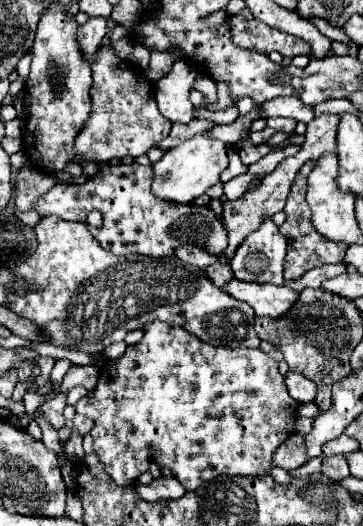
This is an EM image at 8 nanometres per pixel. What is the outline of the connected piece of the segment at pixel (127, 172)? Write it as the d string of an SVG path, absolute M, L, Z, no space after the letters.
M138 163L132 165L104 165L104 171L96 175L96 179L86 181L82 185L54 185L48 193L44 193L34 209L40 217L58 215L64 221L86 223L90 211L98 209L102 213L102 227L90 229L96 241L104 245L104 249L116 255L148 255L148 257L166 257L174 255L176 247L182 243L196 243L202 249L208 249L214 257L220 257L226 249L226 229L220 223L212 209L198 205L172 205L168 201L160 201L152 197L152 169L142 167Z

